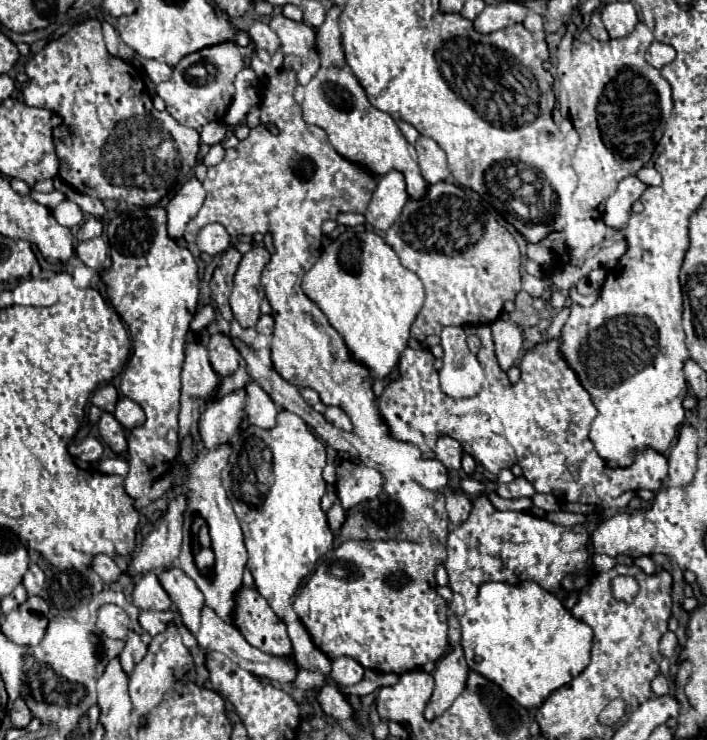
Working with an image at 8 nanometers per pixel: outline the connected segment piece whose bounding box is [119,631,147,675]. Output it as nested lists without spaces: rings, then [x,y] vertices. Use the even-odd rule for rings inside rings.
[[[129,631],[129,639],[127,639],[127,643],[125,643],[125,649],[123,649],[123,653],[119,655],[119,663],[121,663],[123,671],[125,671],[127,675],[131,675],[133,667],[143,659],[145,653],[147,653],[147,647],[141,643],[139,635],[133,633],[133,631]]]

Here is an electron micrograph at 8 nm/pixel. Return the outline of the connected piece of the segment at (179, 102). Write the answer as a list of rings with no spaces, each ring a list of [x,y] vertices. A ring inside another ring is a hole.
[[[221,43],[187,55],[173,69],[173,75],[157,85],[157,95],[165,101],[167,113],[185,127],[201,129],[207,123],[221,123],[235,95],[235,75],[245,67],[241,49],[235,43]]]

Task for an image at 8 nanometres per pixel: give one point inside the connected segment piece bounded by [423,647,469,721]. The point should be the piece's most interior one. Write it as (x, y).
(450, 675)

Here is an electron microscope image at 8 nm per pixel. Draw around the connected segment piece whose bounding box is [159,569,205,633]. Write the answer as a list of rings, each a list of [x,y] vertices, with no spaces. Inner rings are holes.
[[[167,569],[159,575],[159,583],[167,591],[173,605],[171,609],[177,613],[181,625],[189,633],[195,633],[199,629],[201,609],[205,601],[193,579],[189,579],[181,569]]]

